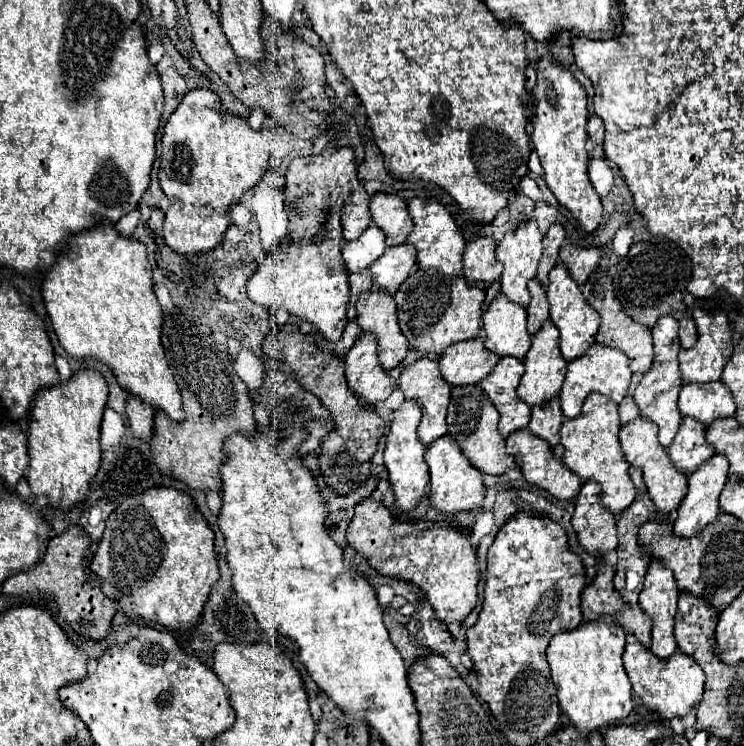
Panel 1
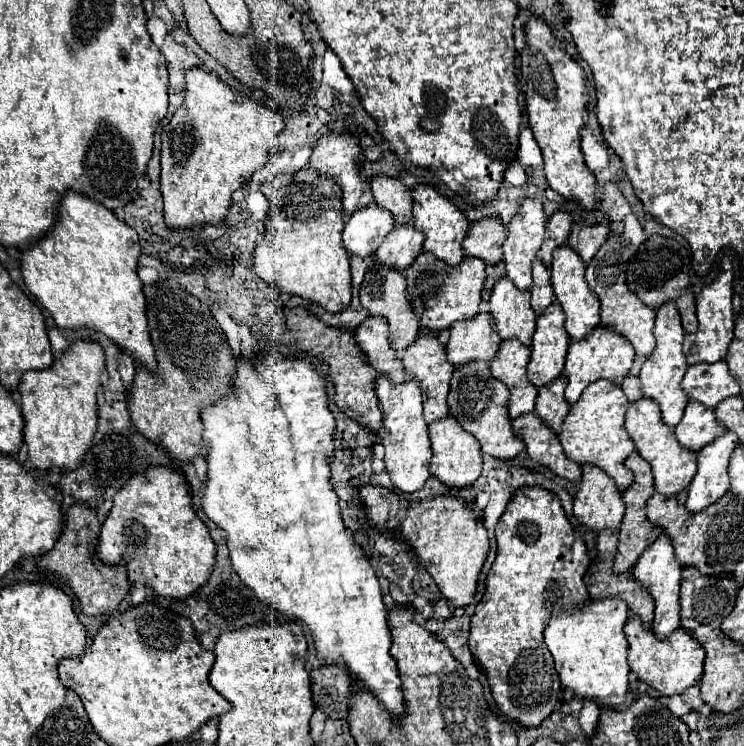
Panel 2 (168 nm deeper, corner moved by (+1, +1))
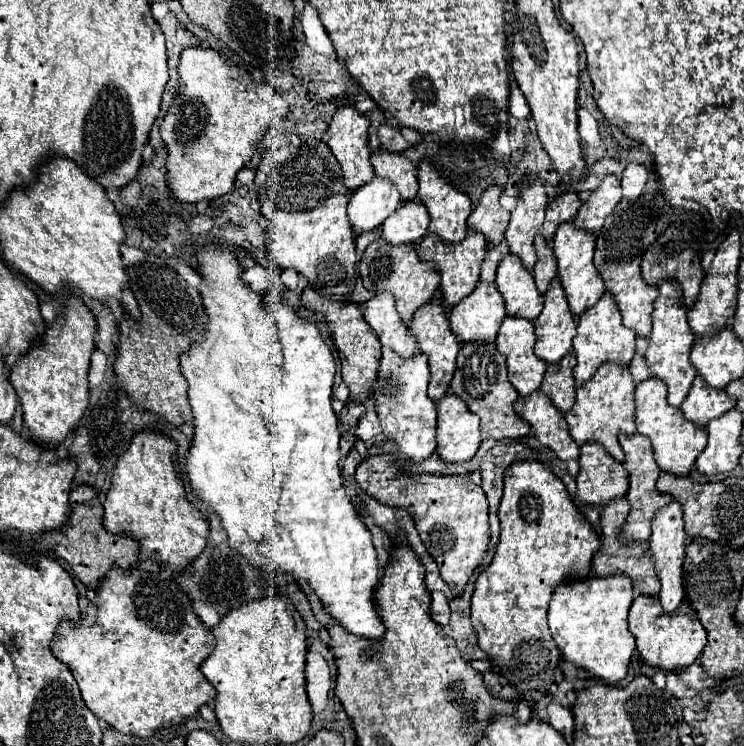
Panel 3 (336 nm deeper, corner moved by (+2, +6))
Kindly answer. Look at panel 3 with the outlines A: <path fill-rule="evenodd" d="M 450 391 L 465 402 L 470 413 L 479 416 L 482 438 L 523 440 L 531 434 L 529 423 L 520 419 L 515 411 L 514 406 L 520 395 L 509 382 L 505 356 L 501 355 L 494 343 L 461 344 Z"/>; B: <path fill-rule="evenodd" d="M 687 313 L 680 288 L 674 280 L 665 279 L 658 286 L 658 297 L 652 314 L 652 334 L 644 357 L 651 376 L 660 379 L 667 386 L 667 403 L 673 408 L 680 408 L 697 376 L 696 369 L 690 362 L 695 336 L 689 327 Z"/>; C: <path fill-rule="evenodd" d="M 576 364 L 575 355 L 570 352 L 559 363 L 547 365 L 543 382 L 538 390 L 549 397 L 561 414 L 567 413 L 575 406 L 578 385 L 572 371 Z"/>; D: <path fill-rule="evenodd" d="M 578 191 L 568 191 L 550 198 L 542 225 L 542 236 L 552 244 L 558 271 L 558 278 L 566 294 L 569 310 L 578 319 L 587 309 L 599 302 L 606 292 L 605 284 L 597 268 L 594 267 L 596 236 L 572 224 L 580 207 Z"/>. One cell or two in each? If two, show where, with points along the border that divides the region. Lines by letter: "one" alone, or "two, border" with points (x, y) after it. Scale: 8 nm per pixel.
A: one
B: one
C: one
D: two, border (571, 223), (563, 222), (556, 229), (551, 242)

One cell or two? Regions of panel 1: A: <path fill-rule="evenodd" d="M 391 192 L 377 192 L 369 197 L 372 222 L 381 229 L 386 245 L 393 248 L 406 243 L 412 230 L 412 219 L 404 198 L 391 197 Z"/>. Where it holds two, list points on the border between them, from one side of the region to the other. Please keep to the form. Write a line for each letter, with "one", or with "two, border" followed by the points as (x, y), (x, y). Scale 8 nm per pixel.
A: one

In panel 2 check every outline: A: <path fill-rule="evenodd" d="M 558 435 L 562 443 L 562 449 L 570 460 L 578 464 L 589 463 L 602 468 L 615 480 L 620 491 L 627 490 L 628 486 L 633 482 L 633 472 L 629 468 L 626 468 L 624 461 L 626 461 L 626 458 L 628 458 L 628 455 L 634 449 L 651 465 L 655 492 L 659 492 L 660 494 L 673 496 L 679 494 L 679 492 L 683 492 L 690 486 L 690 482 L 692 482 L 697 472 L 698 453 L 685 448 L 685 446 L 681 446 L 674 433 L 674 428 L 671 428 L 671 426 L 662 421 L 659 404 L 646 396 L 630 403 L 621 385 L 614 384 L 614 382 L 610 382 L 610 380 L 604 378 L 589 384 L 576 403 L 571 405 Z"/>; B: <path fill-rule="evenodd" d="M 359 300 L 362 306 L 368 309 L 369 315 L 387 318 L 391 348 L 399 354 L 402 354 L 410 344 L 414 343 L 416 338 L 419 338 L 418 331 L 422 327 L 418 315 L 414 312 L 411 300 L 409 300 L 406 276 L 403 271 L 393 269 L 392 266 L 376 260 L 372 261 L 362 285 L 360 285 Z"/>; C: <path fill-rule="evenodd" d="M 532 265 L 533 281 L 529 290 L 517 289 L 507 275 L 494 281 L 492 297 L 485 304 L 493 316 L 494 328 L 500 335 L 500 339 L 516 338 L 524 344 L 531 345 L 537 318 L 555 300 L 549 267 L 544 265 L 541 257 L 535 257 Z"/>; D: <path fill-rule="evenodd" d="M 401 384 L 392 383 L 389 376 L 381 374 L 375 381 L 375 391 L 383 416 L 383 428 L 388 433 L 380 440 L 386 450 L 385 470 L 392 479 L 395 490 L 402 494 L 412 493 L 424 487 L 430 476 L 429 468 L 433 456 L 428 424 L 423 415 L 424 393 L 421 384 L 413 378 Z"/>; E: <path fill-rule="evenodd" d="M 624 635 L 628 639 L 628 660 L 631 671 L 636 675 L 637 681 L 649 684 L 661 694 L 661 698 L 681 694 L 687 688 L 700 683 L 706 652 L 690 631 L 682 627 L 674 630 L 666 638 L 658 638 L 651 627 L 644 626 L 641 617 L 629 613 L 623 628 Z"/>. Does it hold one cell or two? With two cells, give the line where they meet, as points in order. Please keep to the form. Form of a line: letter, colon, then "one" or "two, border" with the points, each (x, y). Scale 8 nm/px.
A: two, border (630, 403), (625, 412), (624, 427), (631, 437), (635, 448)
B: one
C: two, border (529, 290), (531, 308), (538, 315)
D: one
E: one

